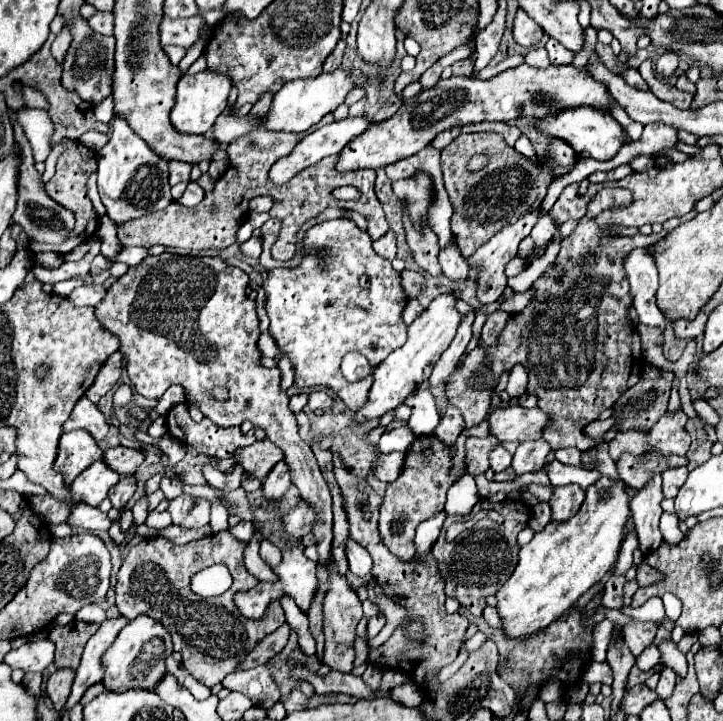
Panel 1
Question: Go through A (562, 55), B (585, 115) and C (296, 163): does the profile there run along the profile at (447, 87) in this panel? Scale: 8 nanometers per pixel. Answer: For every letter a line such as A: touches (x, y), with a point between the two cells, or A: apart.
A: touches (561, 65)
B: touches (574, 106)
C: touches (354, 138)

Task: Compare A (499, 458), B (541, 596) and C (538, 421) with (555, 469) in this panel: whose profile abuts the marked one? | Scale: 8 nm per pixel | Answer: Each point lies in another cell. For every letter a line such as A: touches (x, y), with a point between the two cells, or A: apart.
A: apart
B: touches (592, 484)
C: apart

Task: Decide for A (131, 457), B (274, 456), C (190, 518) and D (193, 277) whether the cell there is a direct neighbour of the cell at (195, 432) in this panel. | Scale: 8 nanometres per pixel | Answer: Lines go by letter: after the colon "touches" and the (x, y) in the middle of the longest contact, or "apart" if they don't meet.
A: apart
B: touches (242, 447)
C: apart
D: touches (219, 425)

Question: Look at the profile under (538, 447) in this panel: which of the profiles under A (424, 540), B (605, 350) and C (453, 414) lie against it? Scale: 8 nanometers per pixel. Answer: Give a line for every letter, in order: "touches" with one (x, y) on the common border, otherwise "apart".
A: apart
B: touches (547, 442)
C: apart

